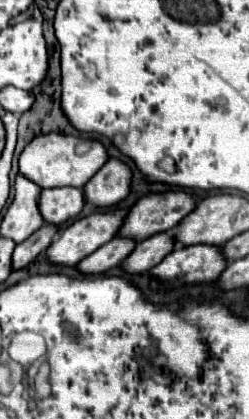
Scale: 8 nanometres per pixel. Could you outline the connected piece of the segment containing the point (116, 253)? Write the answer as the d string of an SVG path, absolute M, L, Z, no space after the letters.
M113 238L111 242L103 244L99 250L95 250L91 256L83 258L77 268L85 274L103 274L107 270L111 270L113 266L119 266L137 246L137 242L133 238Z

